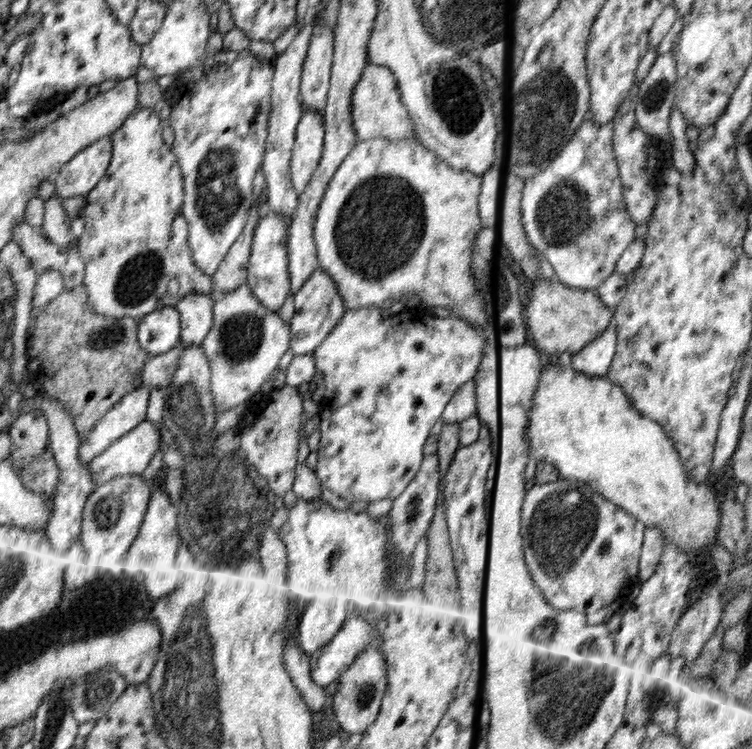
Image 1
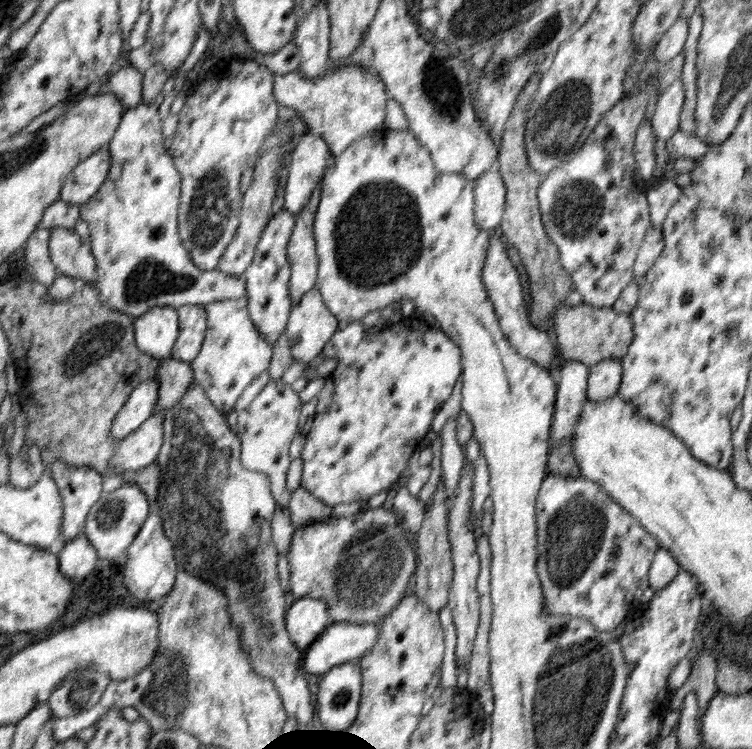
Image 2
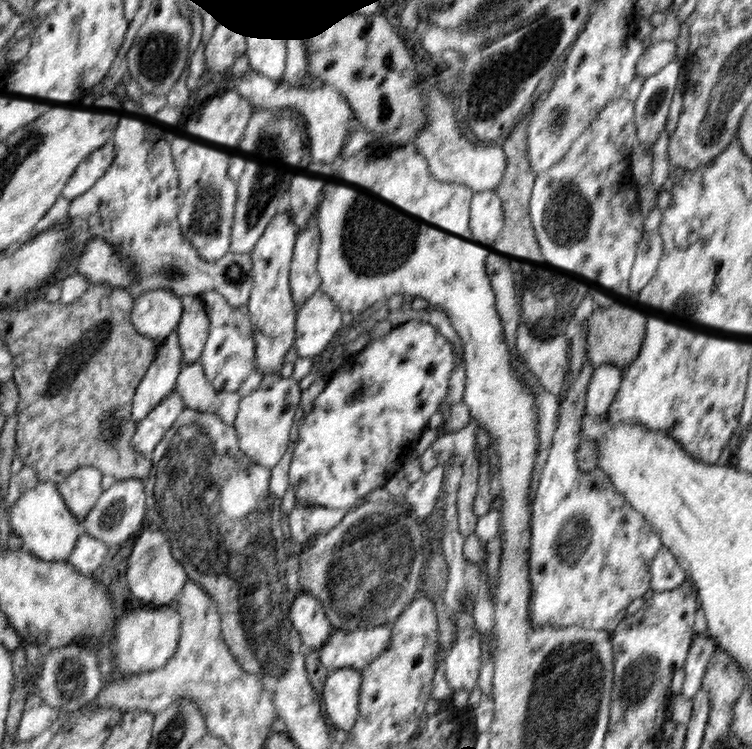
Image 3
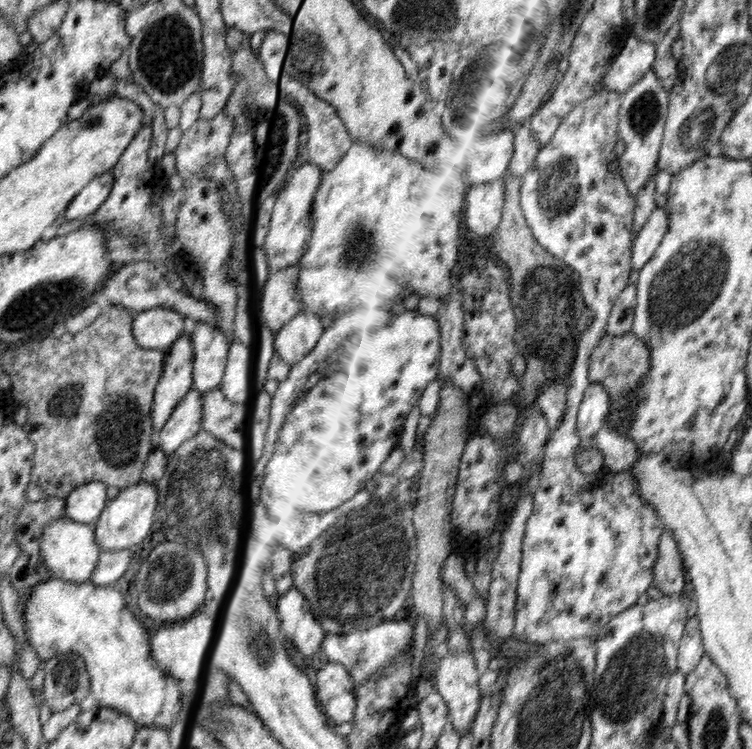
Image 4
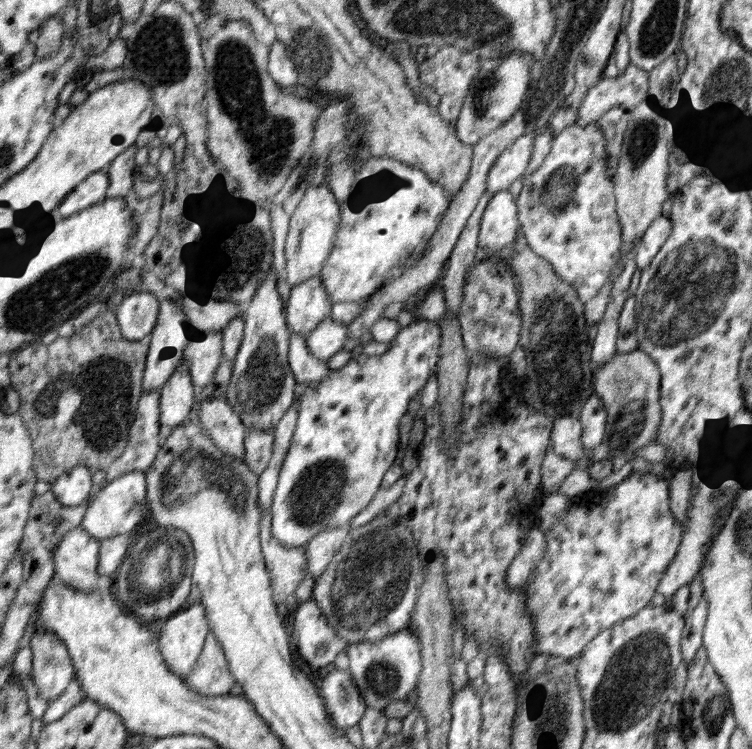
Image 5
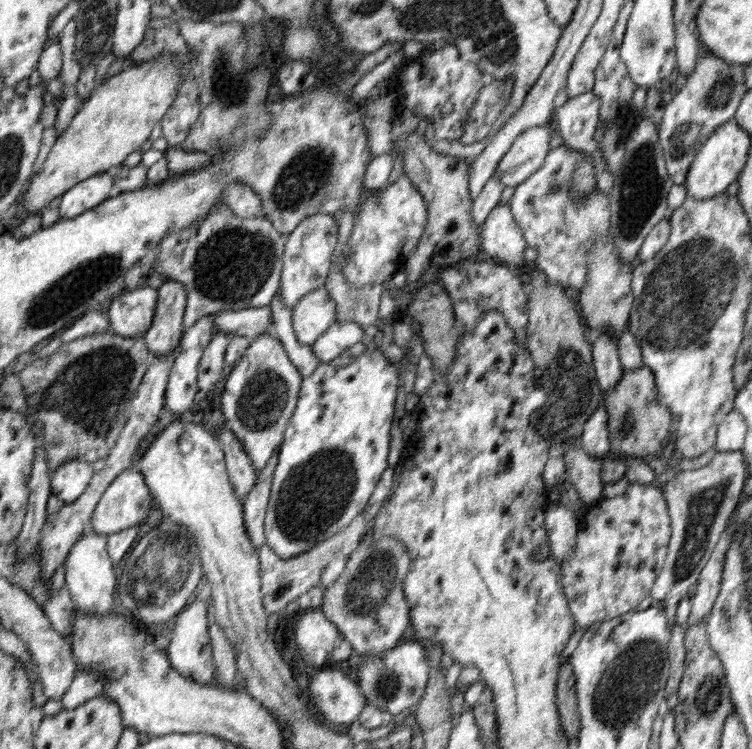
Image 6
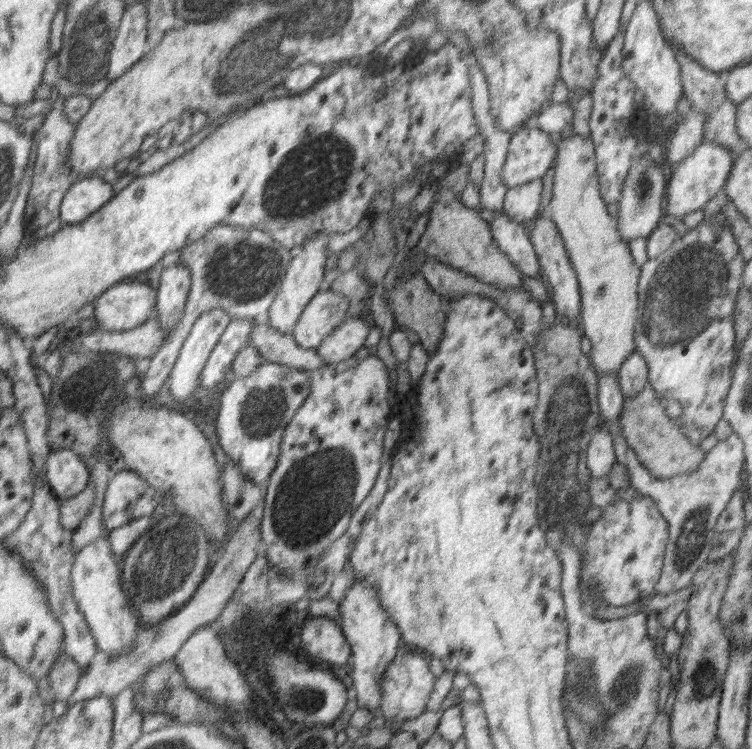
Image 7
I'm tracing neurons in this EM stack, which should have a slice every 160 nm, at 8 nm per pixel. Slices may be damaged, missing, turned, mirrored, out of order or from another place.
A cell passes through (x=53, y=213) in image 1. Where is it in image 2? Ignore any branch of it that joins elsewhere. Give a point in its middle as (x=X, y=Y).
(x=70, y=255)

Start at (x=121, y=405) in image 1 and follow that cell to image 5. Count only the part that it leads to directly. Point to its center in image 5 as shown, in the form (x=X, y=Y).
(x=169, y=341)

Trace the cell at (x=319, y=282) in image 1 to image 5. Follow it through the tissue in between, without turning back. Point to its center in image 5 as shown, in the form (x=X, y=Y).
(x=329, y=339)

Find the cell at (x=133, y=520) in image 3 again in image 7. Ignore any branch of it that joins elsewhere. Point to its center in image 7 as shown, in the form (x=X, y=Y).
(x=128, y=497)

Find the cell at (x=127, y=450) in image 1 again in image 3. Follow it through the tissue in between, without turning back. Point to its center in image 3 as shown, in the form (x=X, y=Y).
(x=150, y=433)

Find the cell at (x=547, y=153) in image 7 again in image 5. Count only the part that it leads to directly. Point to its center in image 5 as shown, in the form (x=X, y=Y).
(x=511, y=166)

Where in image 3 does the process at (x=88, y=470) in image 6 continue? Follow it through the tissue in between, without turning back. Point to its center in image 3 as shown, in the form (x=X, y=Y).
(x=81, y=491)

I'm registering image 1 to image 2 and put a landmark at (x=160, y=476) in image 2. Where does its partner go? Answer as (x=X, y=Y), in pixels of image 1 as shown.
(x=162, y=475)

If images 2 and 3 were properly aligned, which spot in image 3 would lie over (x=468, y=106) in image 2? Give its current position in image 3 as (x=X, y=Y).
(x=465, y=115)

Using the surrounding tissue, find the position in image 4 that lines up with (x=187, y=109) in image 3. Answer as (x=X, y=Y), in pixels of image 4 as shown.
(x=196, y=101)

